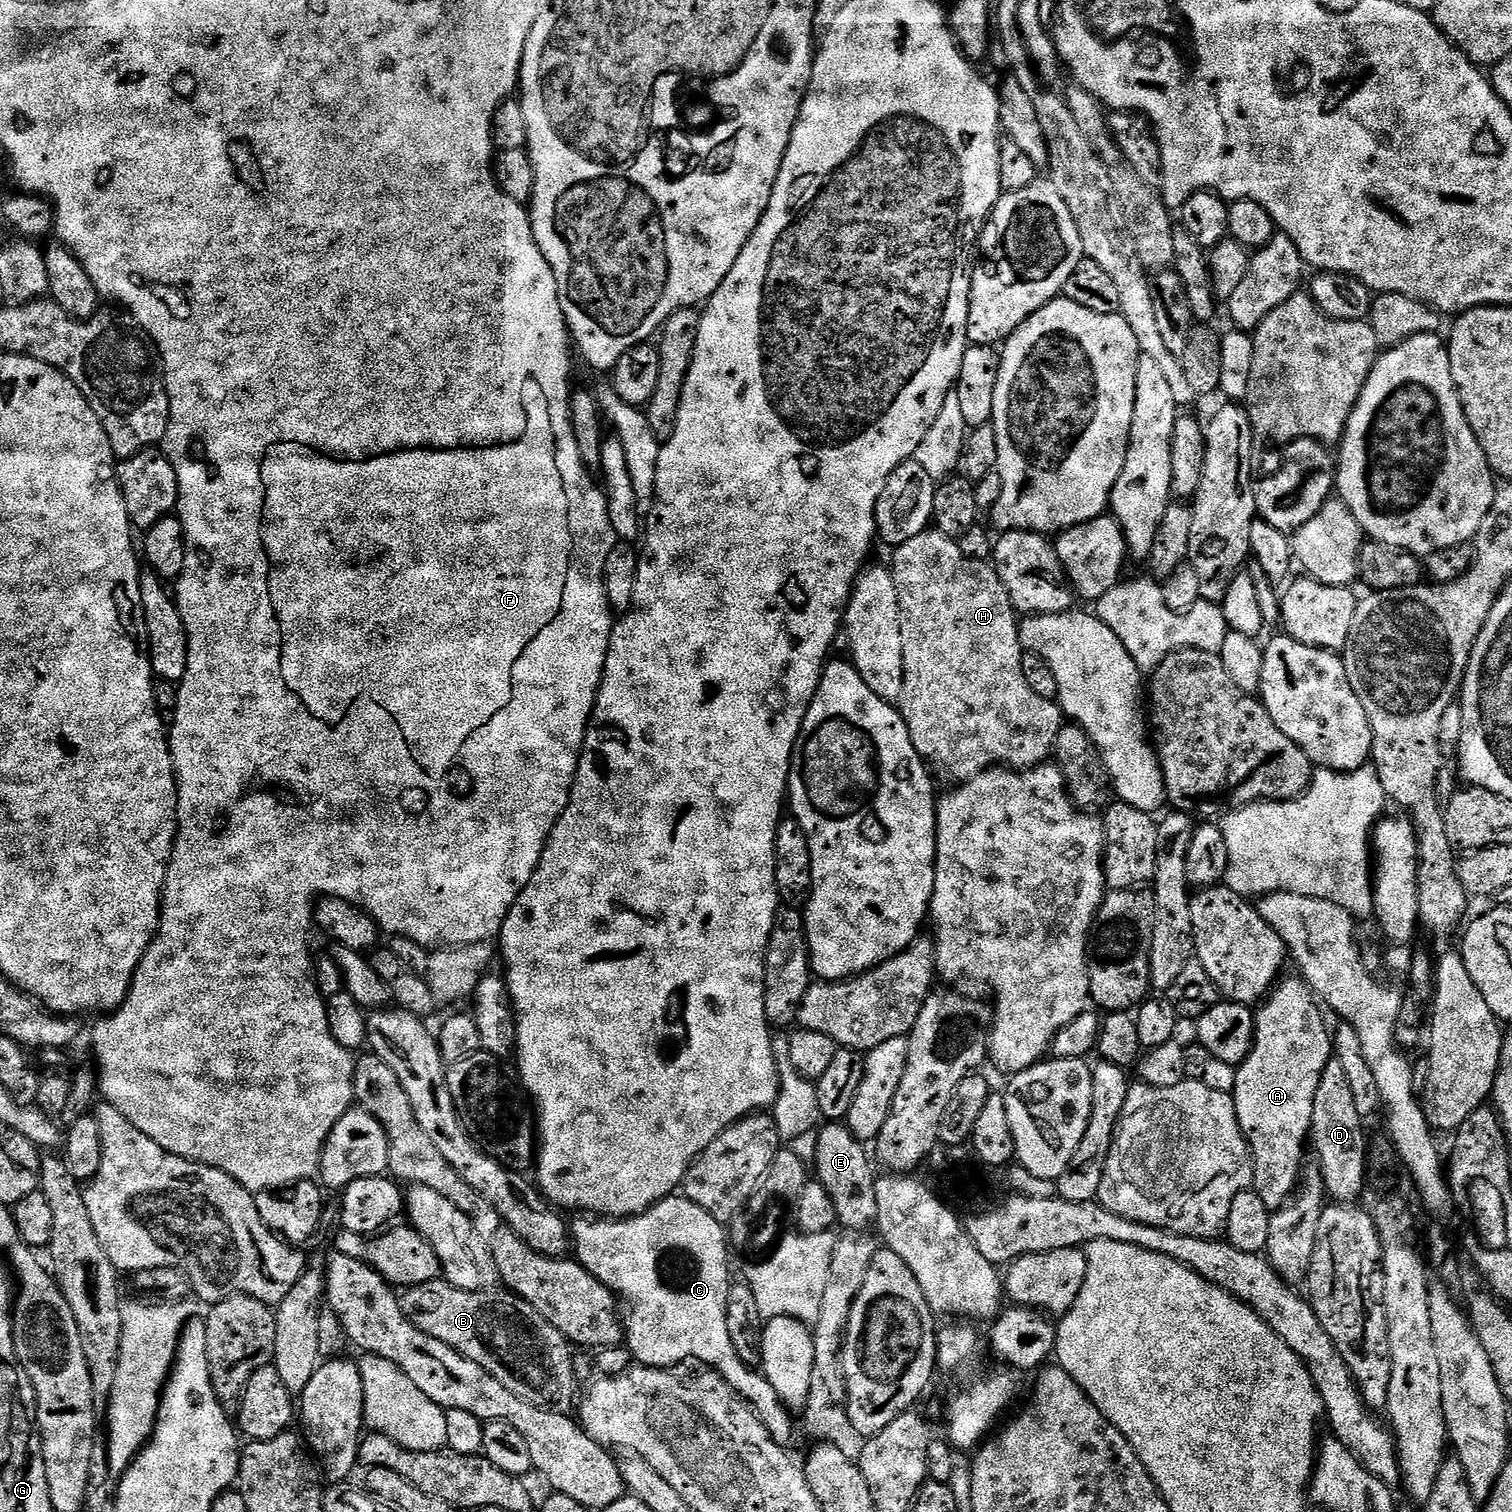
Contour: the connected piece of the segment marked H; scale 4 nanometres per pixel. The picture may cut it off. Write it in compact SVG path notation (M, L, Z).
M929 530L918 534L918 538L910 538L910 542L899 545L895 549L890 563L890 571L894 578L894 586L898 590L898 606L900 607L900 633L902 634L902 662L904 663L904 685L900 691L898 711L910 730L910 742L914 742L914 750L918 750L925 762L941 768L956 782L972 780L978 774L997 766L1007 766L1013 770L1036 768L1045 763L1053 755L1056 739L1064 729L1066 717L1060 710L1059 703L1041 698L1026 682L1026 674L1022 674L1022 658L1026 654L1020 644L1020 625L1018 613L1010 602L1010 594L1006 586L1002 586L1002 578L998 578L995 567L989 561L966 558L962 554L959 543L946 534Z

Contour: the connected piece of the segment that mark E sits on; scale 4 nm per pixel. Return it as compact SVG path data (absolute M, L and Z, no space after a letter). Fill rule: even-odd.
M828 1122L825 1123L823 1127L819 1129L819 1131L817 1131L817 1154L814 1161L814 1176L815 1179L819 1182L819 1184L822 1185L823 1188L826 1190L826 1194L830 1194L830 1198L834 1202L834 1210L836 1211L837 1221L839 1221L841 1225L845 1224L845 1226L848 1227L845 1229L848 1230L864 1230L867 1229L864 1228L867 1226L867 1224L869 1224L869 1226L875 1225L876 1215L878 1214L878 1194L876 1193L876 1182L878 1179L878 1172L875 1172L875 1170L872 1169L873 1157L870 1155L870 1152L869 1152L870 1157L868 1157L868 1152L864 1148L867 1147L865 1147L862 1141L859 1138L857 1138L857 1136L855 1136L855 1134L852 1131L850 1131L850 1129L848 1129L847 1123Z

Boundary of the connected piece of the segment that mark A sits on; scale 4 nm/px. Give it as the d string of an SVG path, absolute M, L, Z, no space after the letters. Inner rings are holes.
M1281 979L1271 995L1259 1005L1255 1013L1256 1042L1246 1062L1236 1068L1234 1099L1240 1129L1248 1140L1248 1149L1252 1151L1252 1183L1258 1198L1262 1198L1270 1210L1279 1208L1296 1191L1296 1186L1302 1179L1302 1169L1306 1164L1304 1146L1306 1150L1310 1140L1314 1098L1328 1061L1334 1056L1333 1033L1330 1028L1328 1032L1324 1025L1325 1013L1321 1005L1303 979L1295 979Z

